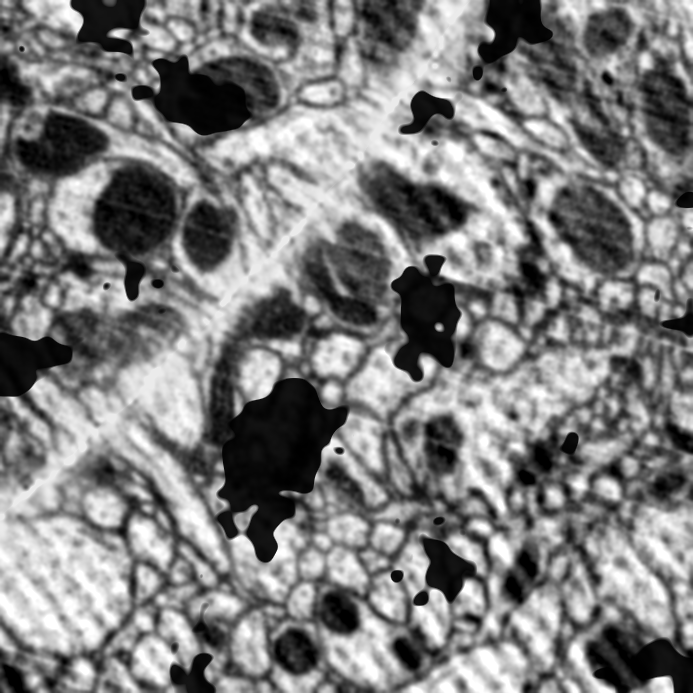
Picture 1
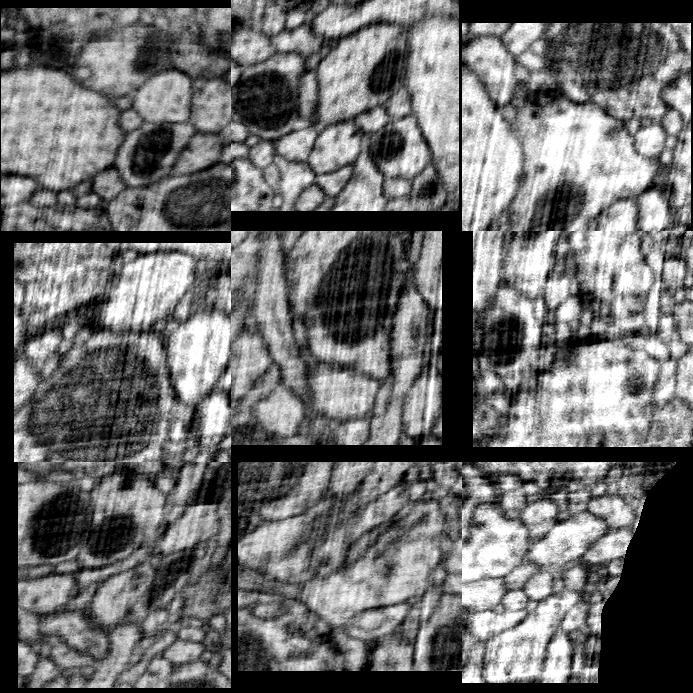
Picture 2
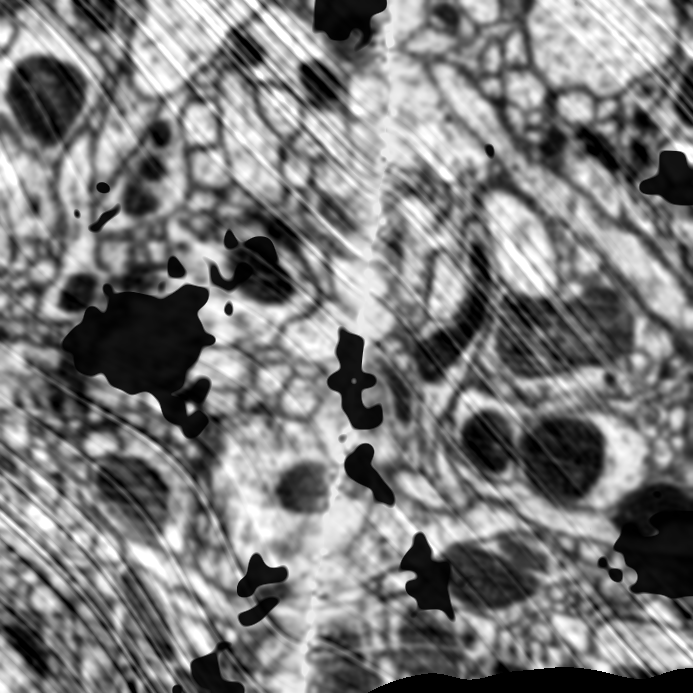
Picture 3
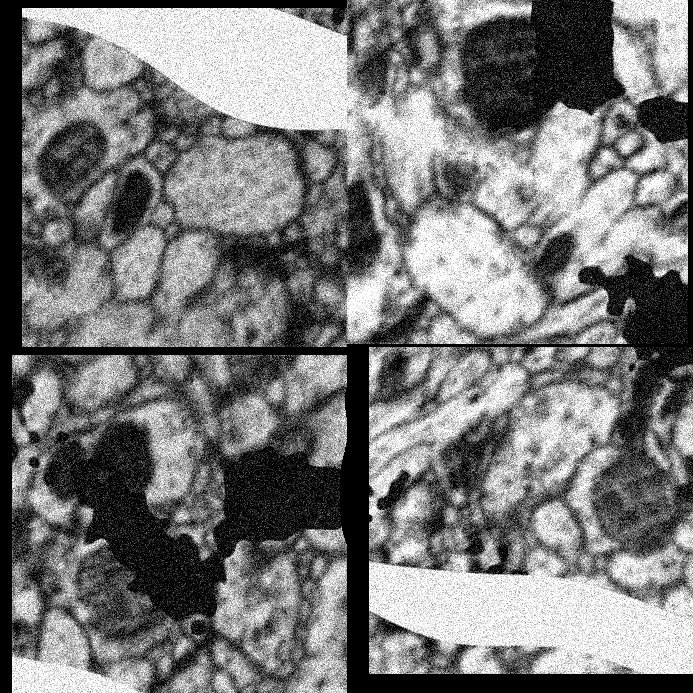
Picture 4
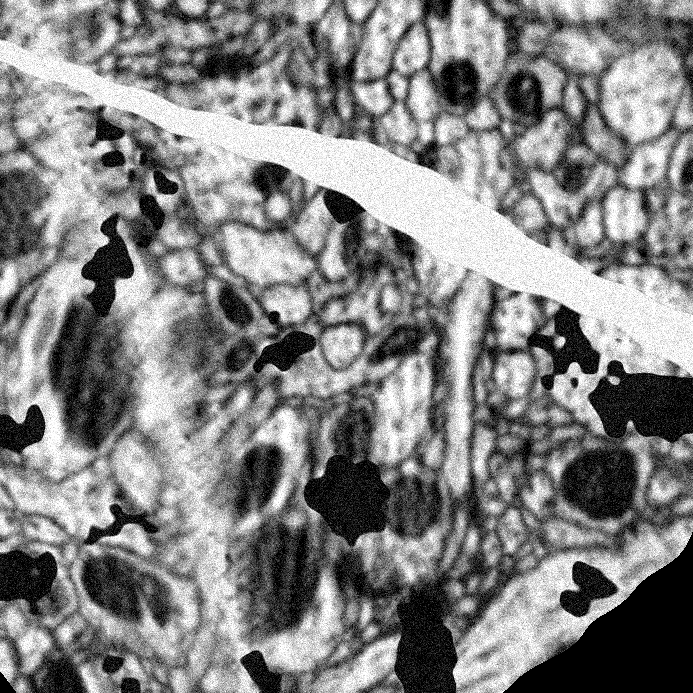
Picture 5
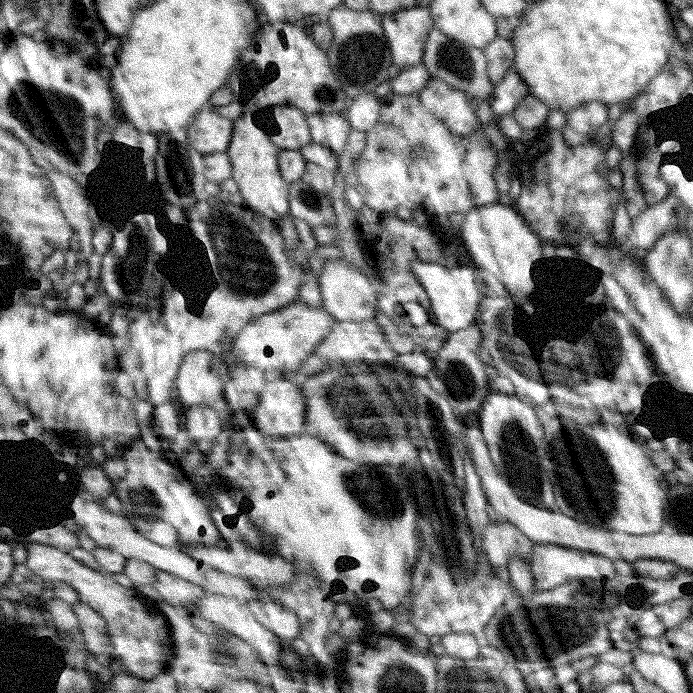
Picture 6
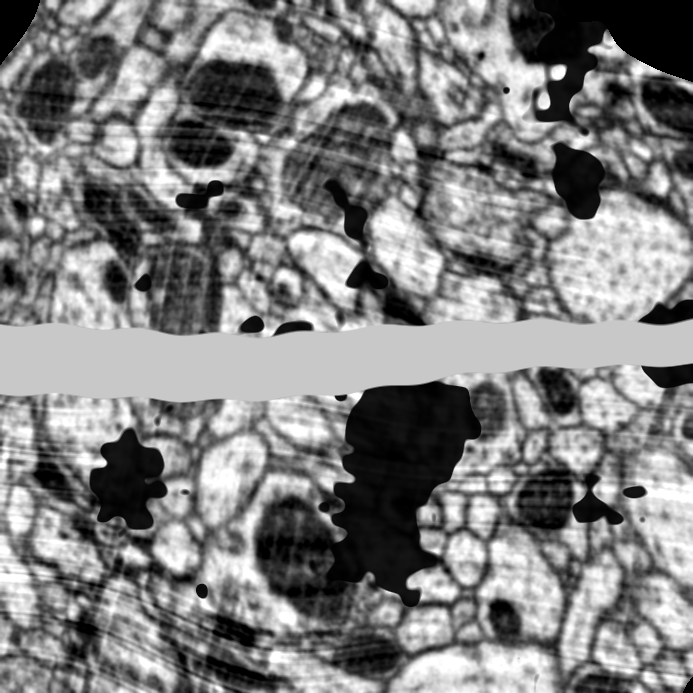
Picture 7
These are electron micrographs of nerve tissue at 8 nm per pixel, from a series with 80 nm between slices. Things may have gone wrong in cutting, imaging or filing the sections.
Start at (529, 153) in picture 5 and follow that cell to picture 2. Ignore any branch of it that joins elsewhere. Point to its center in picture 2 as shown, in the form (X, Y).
(214, 101)

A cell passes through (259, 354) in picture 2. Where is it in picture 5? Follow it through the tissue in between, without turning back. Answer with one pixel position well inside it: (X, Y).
(312, 229)

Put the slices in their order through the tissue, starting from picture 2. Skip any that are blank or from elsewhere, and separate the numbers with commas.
2, 4, 7, 6, 3, 1, 5

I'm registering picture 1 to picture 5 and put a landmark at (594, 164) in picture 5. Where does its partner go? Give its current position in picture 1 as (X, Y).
(213, 668)

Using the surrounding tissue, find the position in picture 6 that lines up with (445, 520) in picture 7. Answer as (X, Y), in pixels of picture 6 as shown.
(312, 159)

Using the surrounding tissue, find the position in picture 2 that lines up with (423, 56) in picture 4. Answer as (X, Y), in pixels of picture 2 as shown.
(416, 325)

